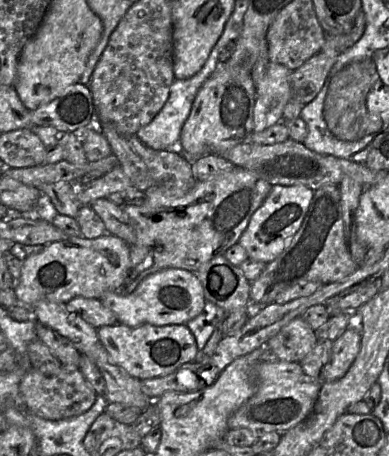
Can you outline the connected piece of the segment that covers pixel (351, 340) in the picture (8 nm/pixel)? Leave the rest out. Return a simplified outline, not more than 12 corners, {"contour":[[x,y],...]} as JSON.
{"contour":[[348,327],[333,341],[323,382],[341,379],[360,351],[361,333]]}

